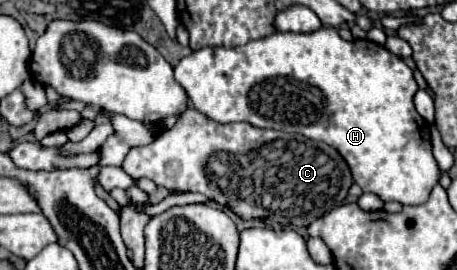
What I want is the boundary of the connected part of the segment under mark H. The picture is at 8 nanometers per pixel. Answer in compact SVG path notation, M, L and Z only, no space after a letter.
M320 28L312 34L276 32L236 48L206 46L194 50L180 60L174 76L194 108L214 122L248 122L258 128L296 132L334 146L348 162L354 182L364 192L378 194L384 202L424 204L430 188L440 178L440 168L432 156L428 124L418 116L412 102L418 92L414 74L402 58L368 38L346 42L338 36L336 28Z

